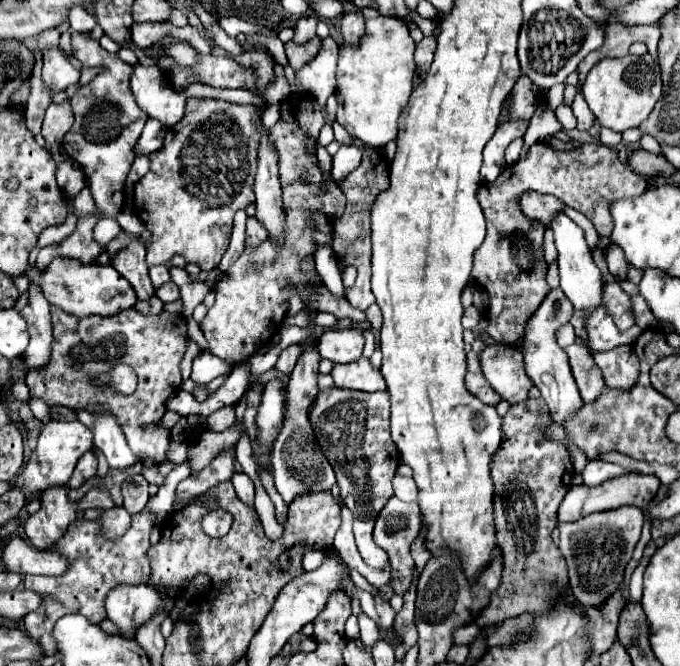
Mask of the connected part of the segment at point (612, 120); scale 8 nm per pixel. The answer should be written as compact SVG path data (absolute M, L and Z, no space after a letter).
M650 54L644 56L624 56L624 58L604 58L586 76L582 94L588 108L600 122L600 126L624 132L626 128L640 126L652 112L654 104L662 94L662 70L658 60Z

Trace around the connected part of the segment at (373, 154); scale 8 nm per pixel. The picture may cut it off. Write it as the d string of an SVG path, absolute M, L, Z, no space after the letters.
M356 137L353 138L352 145L361 148L363 155L359 168L338 184L346 197L346 210L332 224L334 226L332 248L338 256L340 268L344 268L344 266L356 266L358 268L356 284L346 290L346 298L354 308L366 310L374 302L374 296L370 292L370 206L374 202L374 196L388 188L388 160L383 158L379 149L366 147Z

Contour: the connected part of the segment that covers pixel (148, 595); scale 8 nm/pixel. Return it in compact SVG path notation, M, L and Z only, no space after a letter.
M126 586L116 588L106 598L108 618L116 624L118 634L126 640L132 640L138 628L150 622L158 610L170 608L172 602L150 586Z

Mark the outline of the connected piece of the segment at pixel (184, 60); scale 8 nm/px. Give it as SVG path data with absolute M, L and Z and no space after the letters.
M183 43L172 45L166 48L163 53L175 58L178 64L182 64L182 66L192 66L198 62L196 50Z

